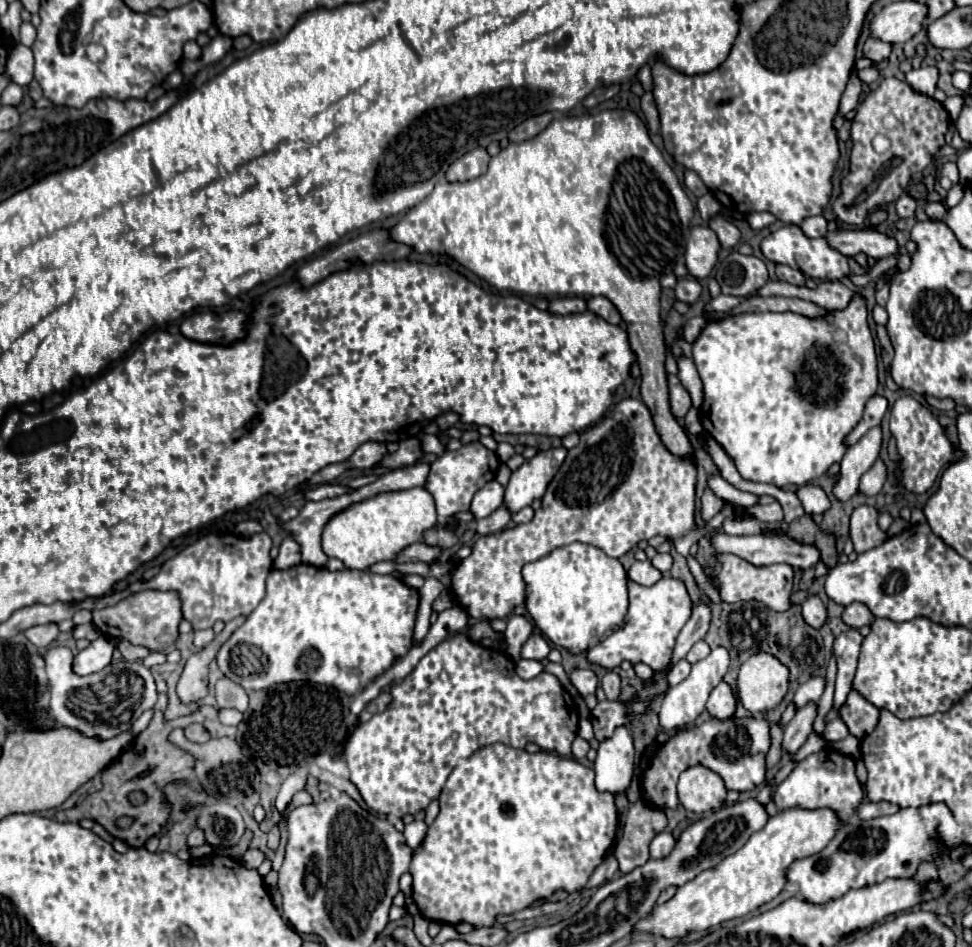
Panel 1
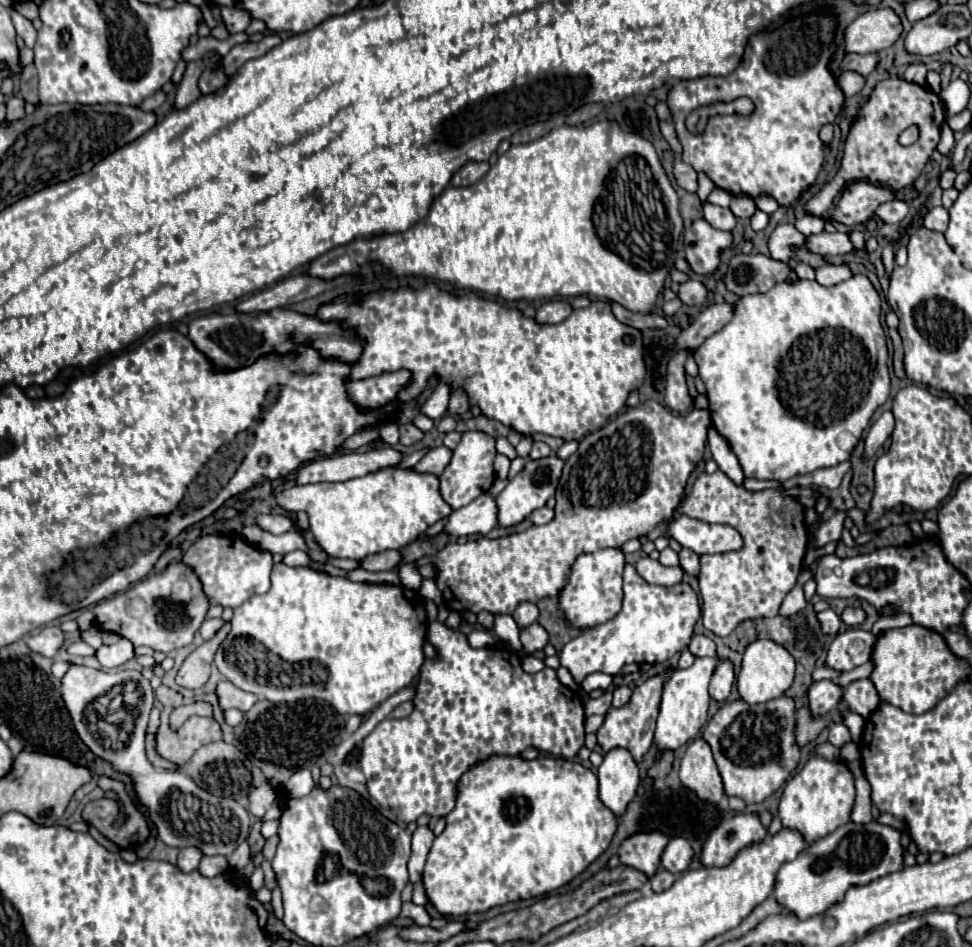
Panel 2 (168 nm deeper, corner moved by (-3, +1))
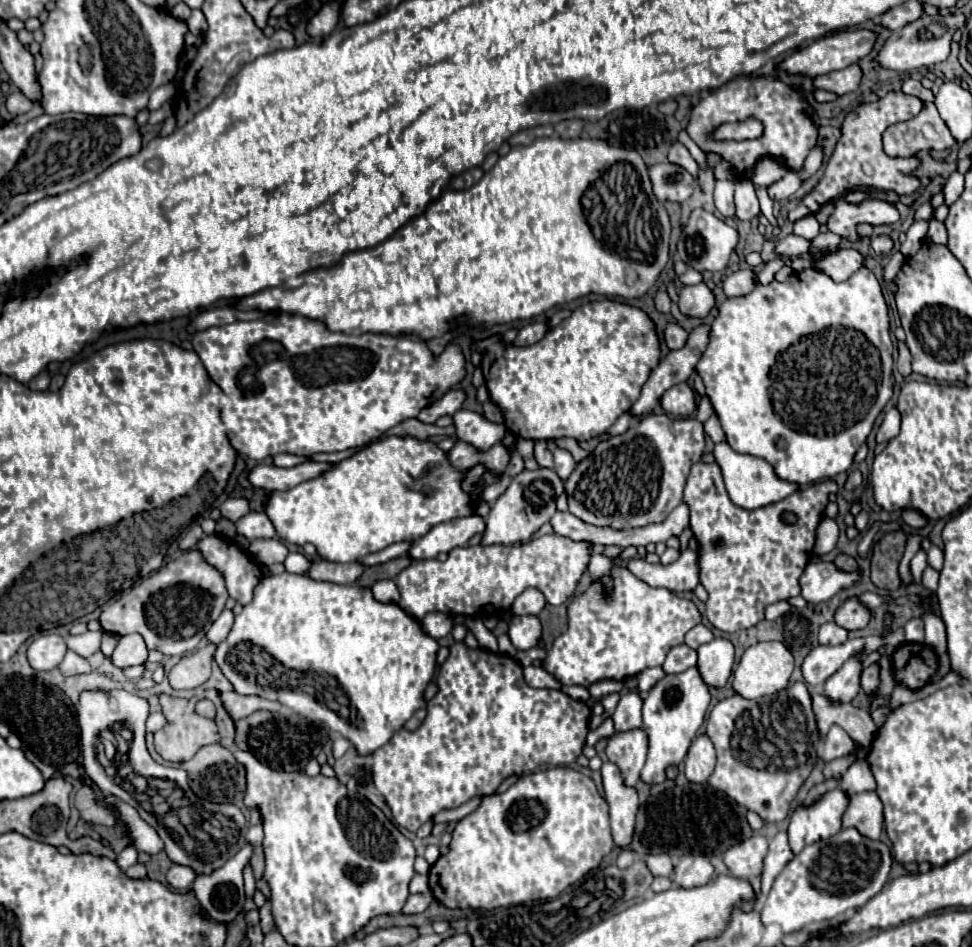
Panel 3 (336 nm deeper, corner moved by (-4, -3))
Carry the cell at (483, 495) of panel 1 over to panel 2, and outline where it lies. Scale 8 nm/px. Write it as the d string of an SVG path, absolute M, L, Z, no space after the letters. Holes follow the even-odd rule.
M486 491L480 497L476 497L470 505L460 507L460 511L452 511L444 531L454 537L476 533L488 535L496 525L498 525L496 499Z

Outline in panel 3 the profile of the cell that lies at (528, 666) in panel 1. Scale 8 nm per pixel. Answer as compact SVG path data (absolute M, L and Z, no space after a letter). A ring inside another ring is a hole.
M529 665L529 667L523 669L523 673L525 673L527 685L531 685L531 687L551 687L551 689L559 689L557 679L553 679L553 675L549 675L543 667Z

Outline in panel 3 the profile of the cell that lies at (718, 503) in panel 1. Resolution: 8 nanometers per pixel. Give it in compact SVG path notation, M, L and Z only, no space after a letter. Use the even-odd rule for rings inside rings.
M695 463L691 467L691 473L687 477L685 485L685 503L689 503L691 509L691 531L699 543L699 573L701 573L701 585L709 593L709 601L705 603L707 607L707 619L711 621L713 627L733 633L739 629L749 629L763 621L763 609L769 603L775 601L785 601L789 597L799 595L799 577L801 571L807 567L811 555L813 555L813 543L815 543L815 531L817 525L821 523L825 515L825 507L829 503L829 493L837 491L835 481L821 481L813 483L807 489L799 489L793 495L767 505L759 507L755 511L745 511L737 505L731 503L723 479L721 479L721 469L717 463ZM791 511L799 517L795 525L785 525L781 521L781 513Z

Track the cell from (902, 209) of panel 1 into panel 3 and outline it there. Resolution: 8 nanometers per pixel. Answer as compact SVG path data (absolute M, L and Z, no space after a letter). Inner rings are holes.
M843 197L835 201L835 211L827 219L829 231L841 235L843 239L856 242L860 239L856 227L859 223L885 225L899 221L897 209L881 199L865 199L861 203L849 203Z

